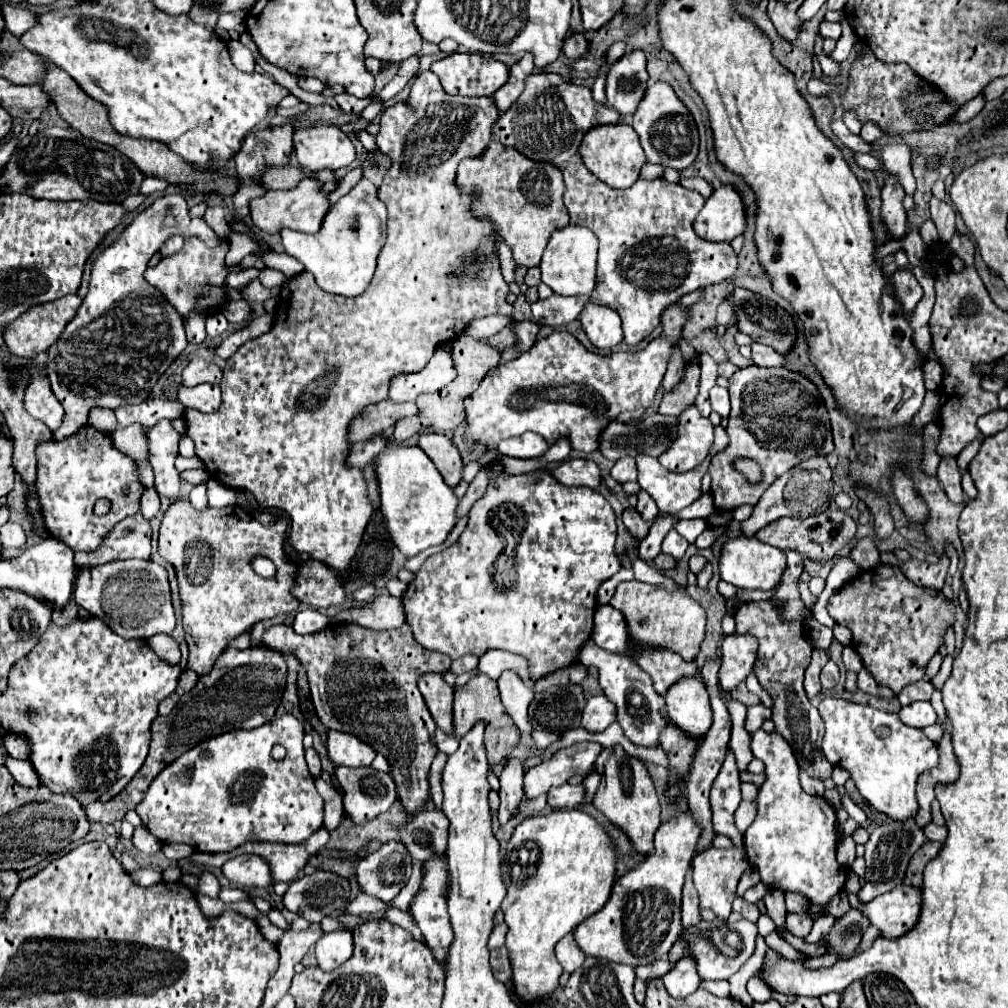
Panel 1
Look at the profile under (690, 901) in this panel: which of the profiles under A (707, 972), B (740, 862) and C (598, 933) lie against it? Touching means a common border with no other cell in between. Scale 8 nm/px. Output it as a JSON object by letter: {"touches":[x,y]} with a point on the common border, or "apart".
{"A":{"touches":[692,924]},"B":{"touches":[694,888]},"C":{"touches":[680,899]}}

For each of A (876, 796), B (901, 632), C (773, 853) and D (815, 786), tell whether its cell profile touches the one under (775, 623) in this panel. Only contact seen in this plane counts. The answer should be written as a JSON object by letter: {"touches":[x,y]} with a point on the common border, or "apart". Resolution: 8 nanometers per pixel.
{"A":{"touches":[822,738]},"B":"apart","C":{"touches":[791,748]},"D":{"touches":[812,776]}}

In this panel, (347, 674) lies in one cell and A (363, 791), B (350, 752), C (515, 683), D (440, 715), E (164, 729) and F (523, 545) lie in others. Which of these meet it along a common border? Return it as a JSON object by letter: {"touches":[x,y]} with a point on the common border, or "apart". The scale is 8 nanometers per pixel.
{"A":{"touches":[394,783]},"B":{"touches":[356,736]},"C":"apart","D":{"touches":[423,697]},"E":{"touches":[273,650]},"F":{"touches":[425,646]}}

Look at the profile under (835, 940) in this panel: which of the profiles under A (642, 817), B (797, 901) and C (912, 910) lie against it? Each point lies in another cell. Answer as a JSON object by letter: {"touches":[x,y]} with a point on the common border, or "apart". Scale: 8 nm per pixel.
{"A":"apart","B":"apart","C":{"touches":[859,910]}}

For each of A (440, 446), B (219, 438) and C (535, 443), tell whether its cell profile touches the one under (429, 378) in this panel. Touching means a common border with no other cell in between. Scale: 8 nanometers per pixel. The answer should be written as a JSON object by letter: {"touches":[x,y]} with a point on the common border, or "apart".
{"A":"apart","B":{"touches":[406,373]},"C":"apart"}

